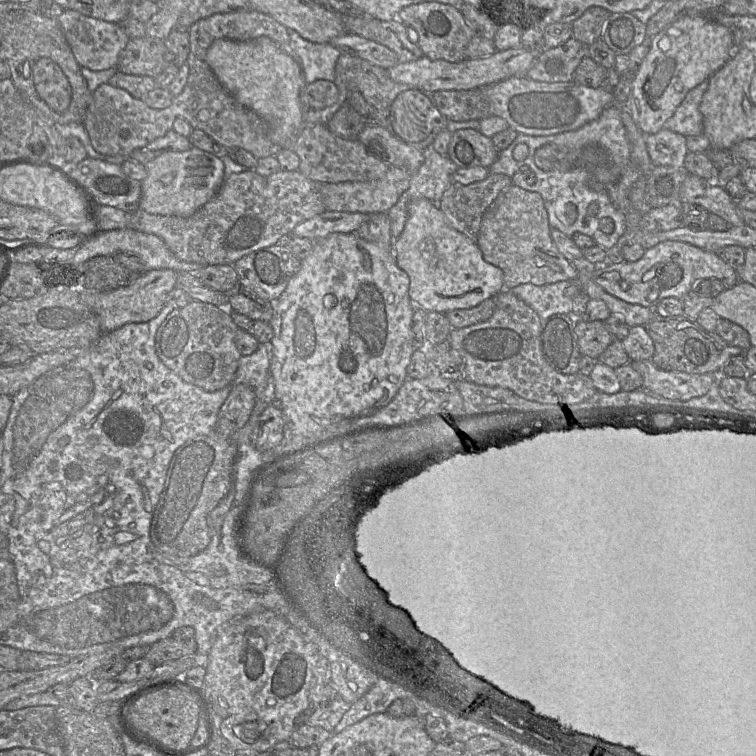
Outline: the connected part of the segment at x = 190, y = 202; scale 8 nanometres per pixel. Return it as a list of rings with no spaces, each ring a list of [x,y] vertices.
[[[192,146],[187,151],[166,151],[146,165],[147,177],[141,182],[139,209],[150,214],[188,217],[212,199],[224,182],[224,164],[214,154]]]

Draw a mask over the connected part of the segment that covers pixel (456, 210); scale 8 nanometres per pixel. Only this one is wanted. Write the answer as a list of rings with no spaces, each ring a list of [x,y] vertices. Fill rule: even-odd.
[[[490,174],[485,180],[469,185],[453,182],[443,193],[439,208],[453,228],[476,241],[483,215],[500,192],[512,184],[512,177],[504,174]]]

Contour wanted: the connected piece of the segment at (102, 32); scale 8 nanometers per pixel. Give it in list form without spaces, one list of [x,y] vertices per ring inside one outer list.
[[[65,9],[57,20],[80,67],[93,71],[116,67],[119,55],[130,39],[118,23],[89,17],[71,9]]]

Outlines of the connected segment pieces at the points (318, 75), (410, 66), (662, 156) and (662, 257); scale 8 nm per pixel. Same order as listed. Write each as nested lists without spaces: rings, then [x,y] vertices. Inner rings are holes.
[[[288,29],[288,32],[304,81],[307,84],[321,79],[334,81],[335,64],[342,52],[330,43],[310,42],[295,30]]]
[[[519,47],[496,51],[485,58],[464,59],[459,62],[433,60],[423,55],[414,61],[398,62],[387,71],[393,81],[414,85],[431,93],[439,90],[472,90],[486,88],[511,77],[526,76],[538,54]]]
[[[661,129],[656,134],[645,138],[647,152],[654,166],[684,167],[684,159],[688,153],[686,137]]]
[[[664,241],[645,249],[644,256],[634,262],[624,259],[606,262],[599,265],[594,274],[595,282],[610,295],[648,308],[655,308],[661,300],[668,297],[683,299],[698,280],[714,278],[721,280],[727,287],[732,287],[739,281],[737,271],[719,253],[680,241]]]

